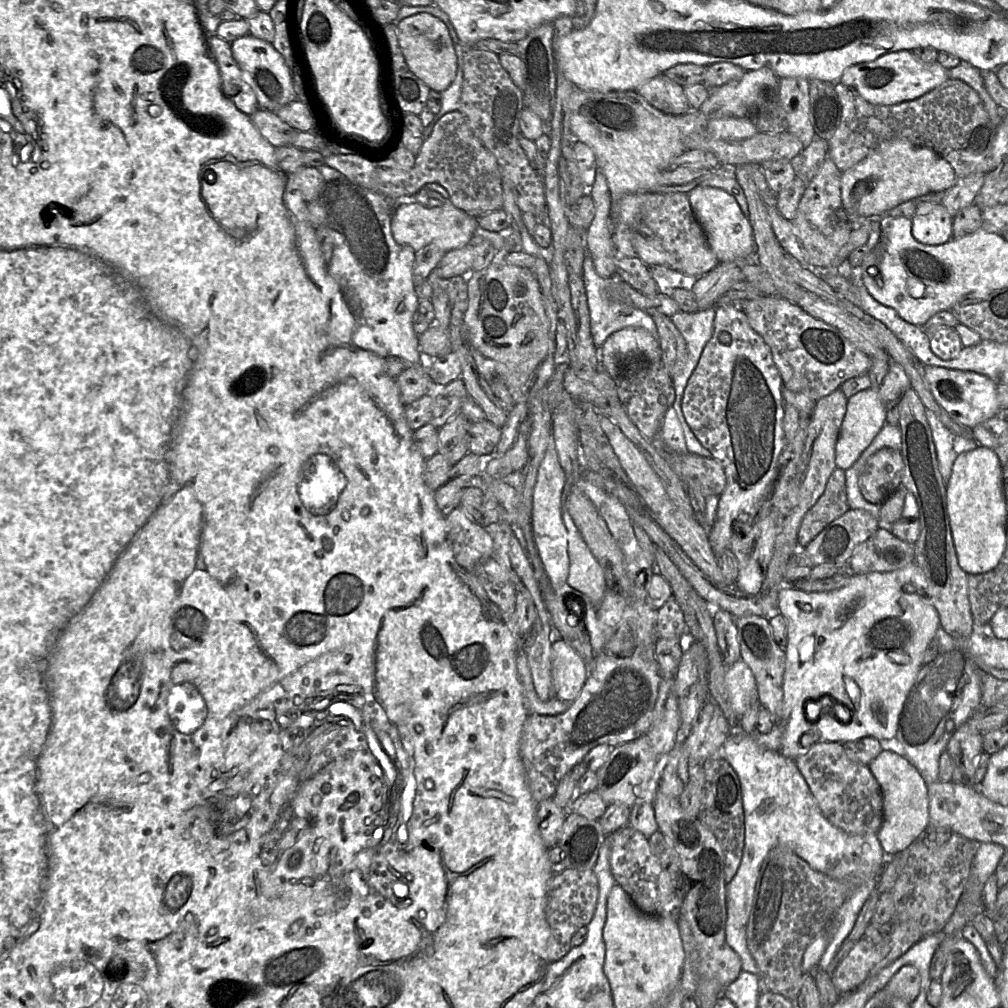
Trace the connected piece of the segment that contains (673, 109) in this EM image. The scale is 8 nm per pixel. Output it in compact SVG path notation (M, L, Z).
M663 74L643 83L636 90L649 104L669 115L683 115L692 109L684 87Z

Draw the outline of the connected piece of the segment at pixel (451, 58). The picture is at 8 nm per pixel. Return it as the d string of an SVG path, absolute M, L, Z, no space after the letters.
M420 13L399 22L399 44L410 70L431 90L442 93L453 83L457 72L457 55L447 26L437 17Z

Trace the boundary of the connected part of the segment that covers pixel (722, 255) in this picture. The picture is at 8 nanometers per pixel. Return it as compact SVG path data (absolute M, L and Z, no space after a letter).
M698 185L690 191L689 200L707 243L720 262L755 259L756 245L751 224L732 195L722 189Z

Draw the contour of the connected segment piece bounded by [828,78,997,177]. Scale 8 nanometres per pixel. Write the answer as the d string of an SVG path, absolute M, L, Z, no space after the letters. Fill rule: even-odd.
M949 78L919 98L890 105L868 102L857 91L841 83L836 84L835 90L842 106L842 117L828 141L828 153L841 172L859 163L882 143L895 139L908 139L916 146L932 149L951 164L957 177L975 173L986 175L992 170L991 150L997 127L991 121L979 94L964 81Z

